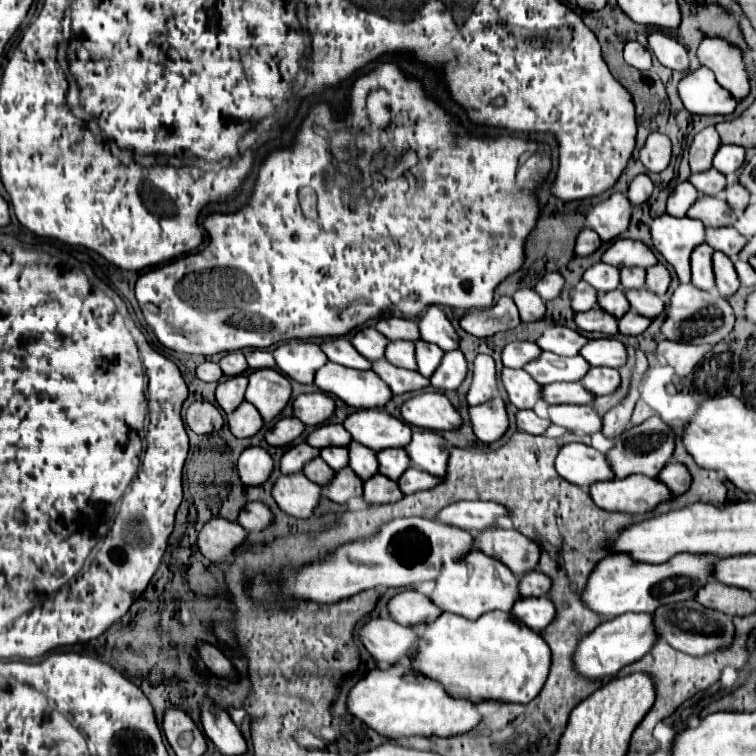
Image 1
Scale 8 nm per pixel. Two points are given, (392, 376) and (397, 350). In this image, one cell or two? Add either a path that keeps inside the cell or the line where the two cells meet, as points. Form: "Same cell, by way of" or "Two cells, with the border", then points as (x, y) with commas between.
Two cells, with the border (385, 358), (396, 367), (401, 367), (402, 369), (409, 369), (412, 371), (417, 370)

